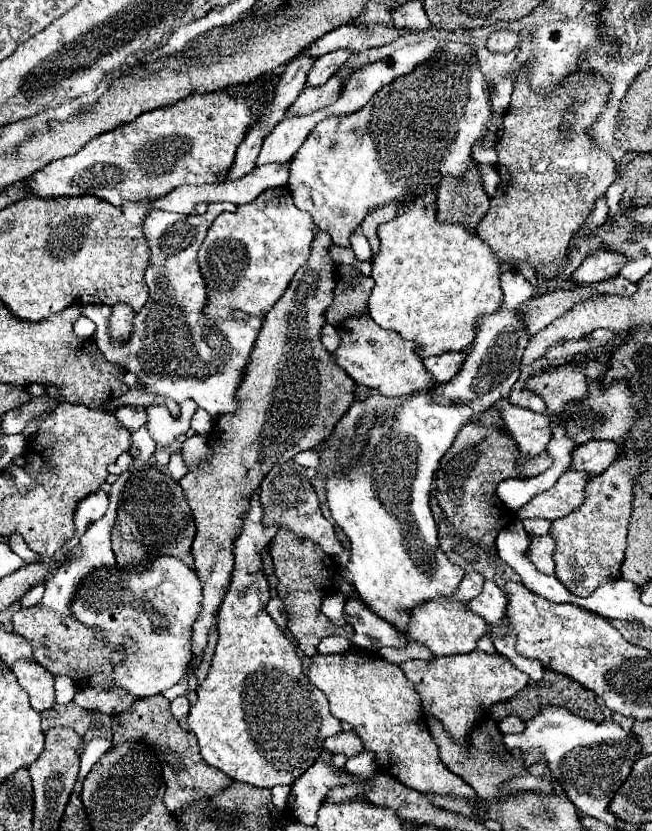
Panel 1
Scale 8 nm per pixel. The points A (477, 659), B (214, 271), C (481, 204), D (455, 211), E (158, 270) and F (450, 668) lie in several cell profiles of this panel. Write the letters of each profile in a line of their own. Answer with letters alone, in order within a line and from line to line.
A F
B
C D
E

